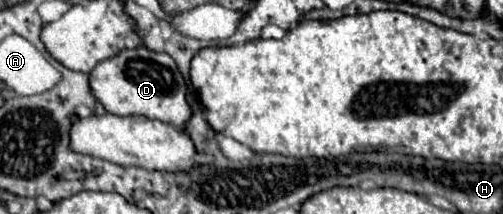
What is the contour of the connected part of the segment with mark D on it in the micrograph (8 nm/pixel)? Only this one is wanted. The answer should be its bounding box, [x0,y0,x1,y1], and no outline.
[89,45,191,129]

